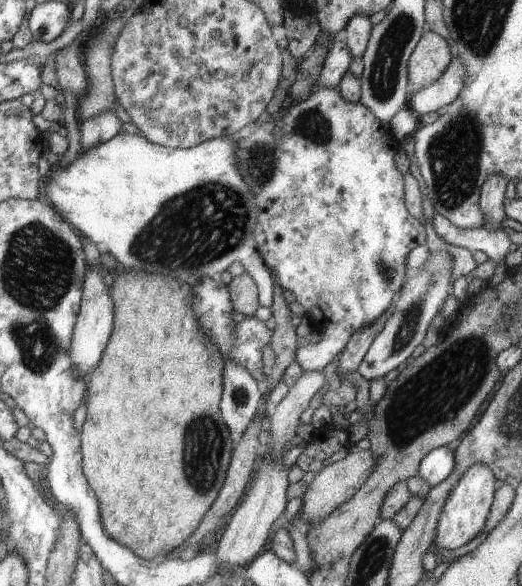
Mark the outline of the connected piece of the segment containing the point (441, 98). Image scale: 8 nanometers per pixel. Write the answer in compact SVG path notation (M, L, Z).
M452 57L448 69L430 86L410 93L406 107L410 107L417 116L435 112L440 107L455 101L465 82L465 65L458 57Z

